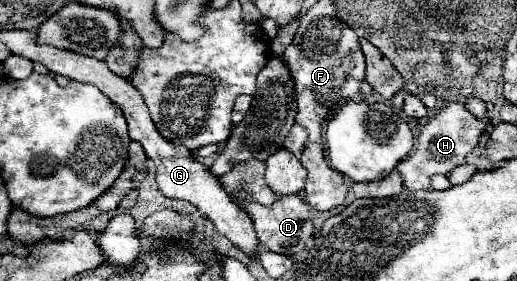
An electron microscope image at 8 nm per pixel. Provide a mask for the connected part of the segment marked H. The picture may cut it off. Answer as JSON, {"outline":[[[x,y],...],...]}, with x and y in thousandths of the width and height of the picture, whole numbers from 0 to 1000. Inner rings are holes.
{"outline":[[[865,367],[845,416],[838,416],[834,431],[826,431],[807,488],[807,516],[795,537],[795,552],[787,566],[779,566],[779,580],[772,580],[768,609],[779,630],[779,658],[787,680],[803,687],[803,680],[830,680],[834,673],[834,630],[853,616],[865,623],[868,609],[876,609],[884,587],[899,580],[899,559],[923,523],[930,473],[946,452],[942,423],[923,423],[911,395],[903,395],[899,374],[892,367]]]}

